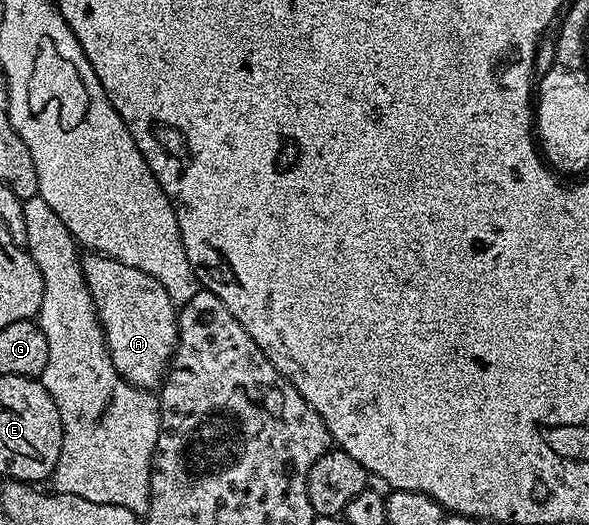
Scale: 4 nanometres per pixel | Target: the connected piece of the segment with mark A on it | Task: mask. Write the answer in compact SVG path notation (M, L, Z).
M87 254L82 260L82 275L86 278L86 287L94 298L98 322L106 335L106 347L116 369L134 387L157 388L174 358L175 349L178 348L178 311L172 297L164 293L164 285L160 285L156 277L148 277L148 273L140 273L140 269L132 269L132 265L124 265L107 255Z

